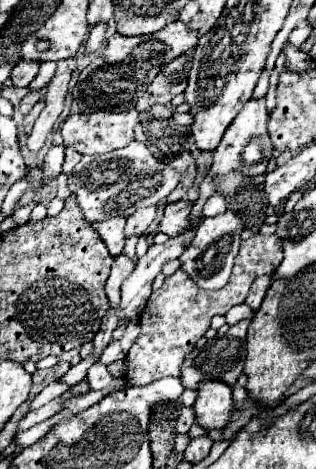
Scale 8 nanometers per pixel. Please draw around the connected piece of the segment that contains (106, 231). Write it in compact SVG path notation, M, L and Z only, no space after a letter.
M115 216L115 218L109 218L109 220L93 222L91 228L99 234L99 238L105 242L107 250L109 250L113 256L123 250L123 246L125 246L125 234L123 234L125 218L123 218L123 216Z

